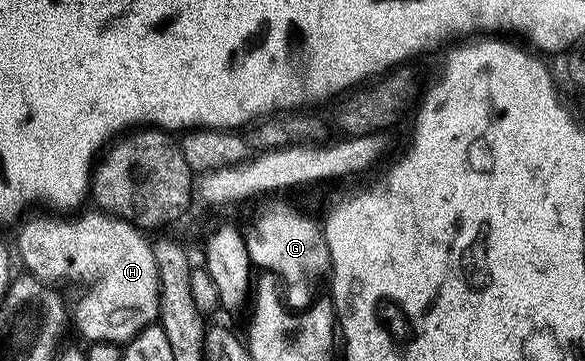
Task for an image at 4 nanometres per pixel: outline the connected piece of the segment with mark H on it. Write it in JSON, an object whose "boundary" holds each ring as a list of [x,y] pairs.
{"boundary":[[[101,209],[93,210],[69,217],[46,213],[50,215],[23,218],[17,224],[16,255],[22,258],[26,266],[23,268],[43,283],[58,285],[61,279],[66,283],[87,283],[86,292],[72,303],[73,330],[75,327],[91,344],[125,345],[158,317],[158,266],[154,248],[139,228]]]}

